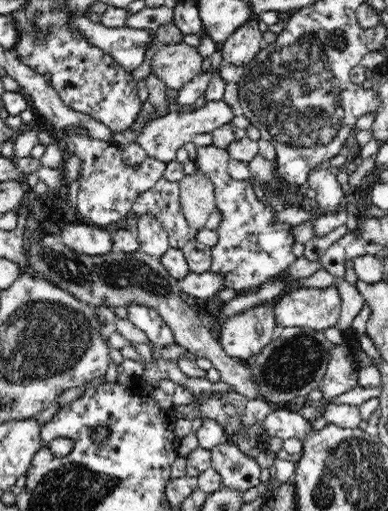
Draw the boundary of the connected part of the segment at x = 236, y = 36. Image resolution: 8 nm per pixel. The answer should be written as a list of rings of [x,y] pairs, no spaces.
[[[252,19],[238,27],[223,43],[222,56],[224,63],[244,66],[250,63],[261,51],[260,41],[263,33],[258,28],[258,19]]]

